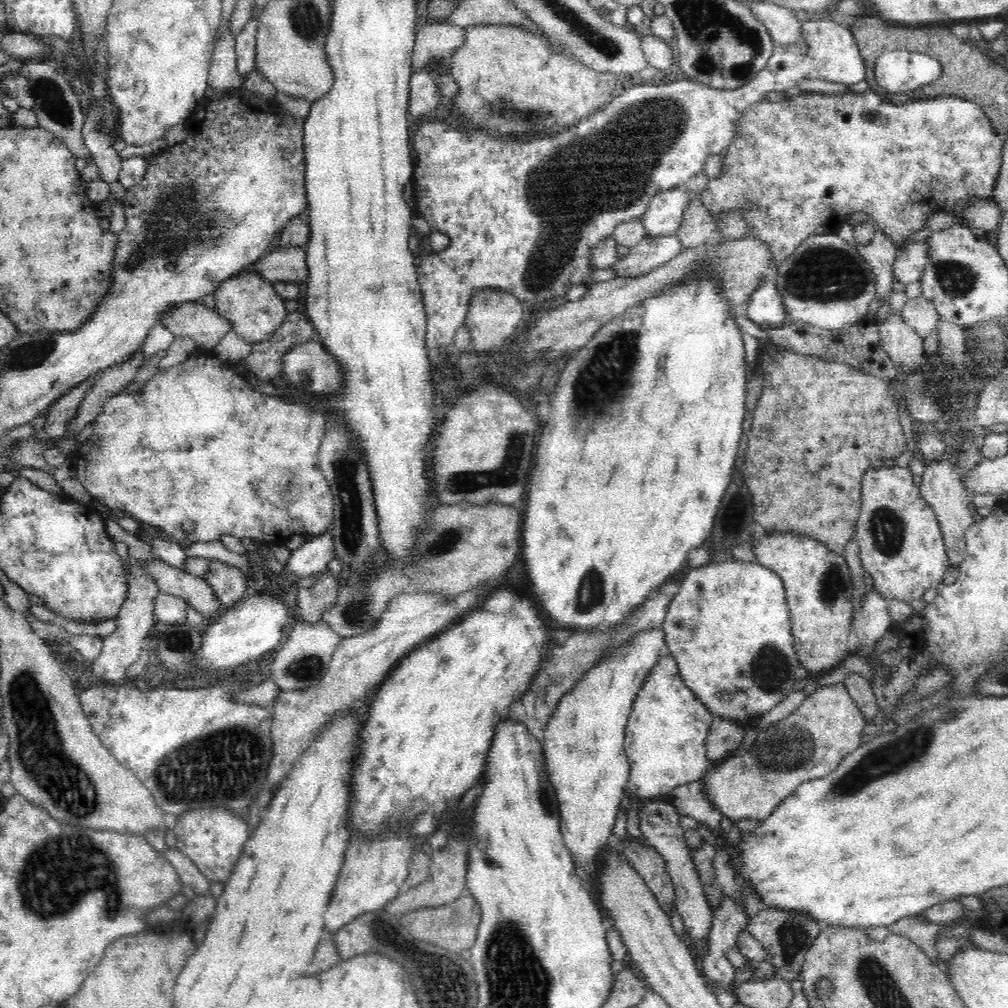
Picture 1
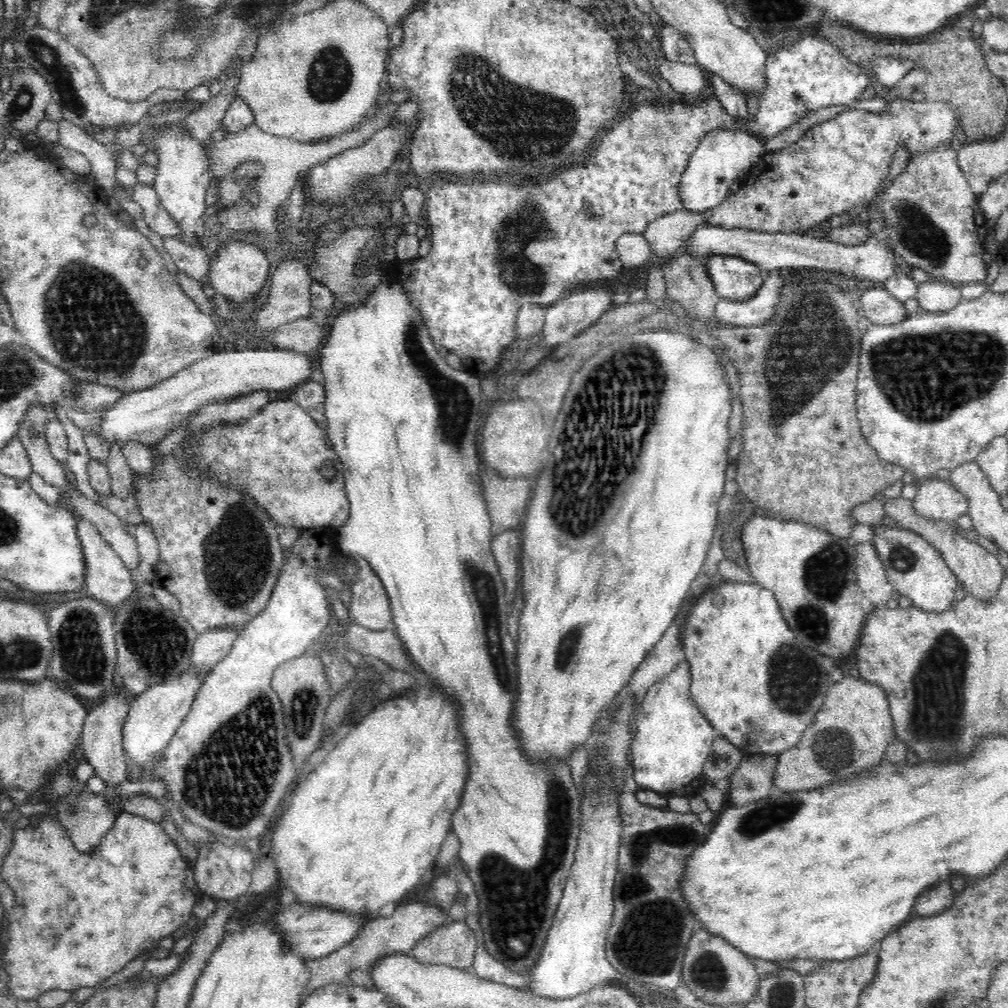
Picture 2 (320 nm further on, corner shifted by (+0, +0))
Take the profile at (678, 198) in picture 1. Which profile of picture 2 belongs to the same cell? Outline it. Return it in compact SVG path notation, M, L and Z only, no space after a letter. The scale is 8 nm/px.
M720 126L710 130L690 162L682 176L681 194L683 208L692 213L704 213L705 210L718 206L724 199L728 198L732 188L738 183L744 172L752 169L756 162L763 158L765 148L759 146L758 142L746 130L737 130L731 126Z

